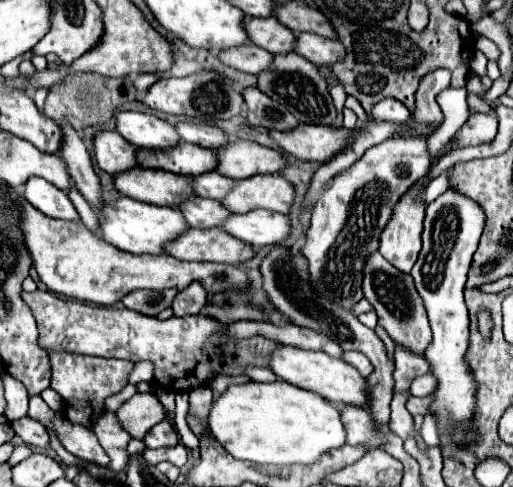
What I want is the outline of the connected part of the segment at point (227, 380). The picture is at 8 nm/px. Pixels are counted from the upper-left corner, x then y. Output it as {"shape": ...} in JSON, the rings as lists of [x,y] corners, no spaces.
{"shape":[[[214,375],[214,377],[210,377],[210,387],[212,387],[214,395],[218,395],[218,393],[226,391],[228,385],[244,383],[244,381],[248,381],[248,379],[246,377],[236,377],[236,375]]]}

